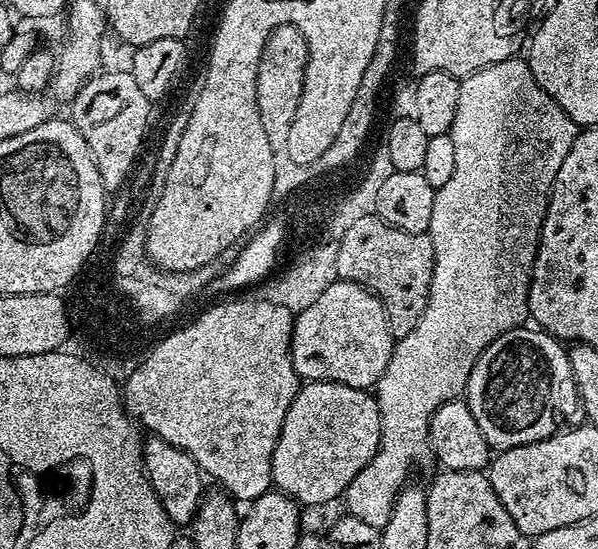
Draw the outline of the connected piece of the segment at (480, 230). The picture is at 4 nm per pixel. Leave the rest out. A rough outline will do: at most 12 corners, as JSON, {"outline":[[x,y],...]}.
{"outline":[[526,58],[460,82],[421,321],[341,496],[380,529],[429,421],[528,322],[577,128]]}

